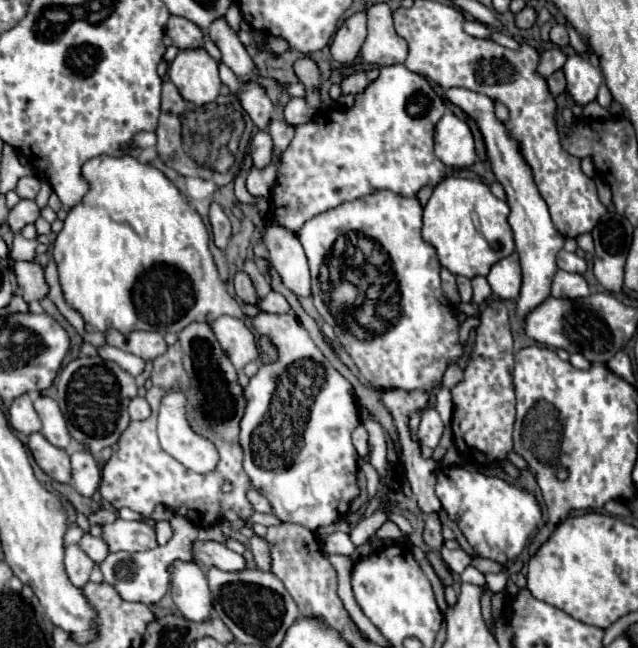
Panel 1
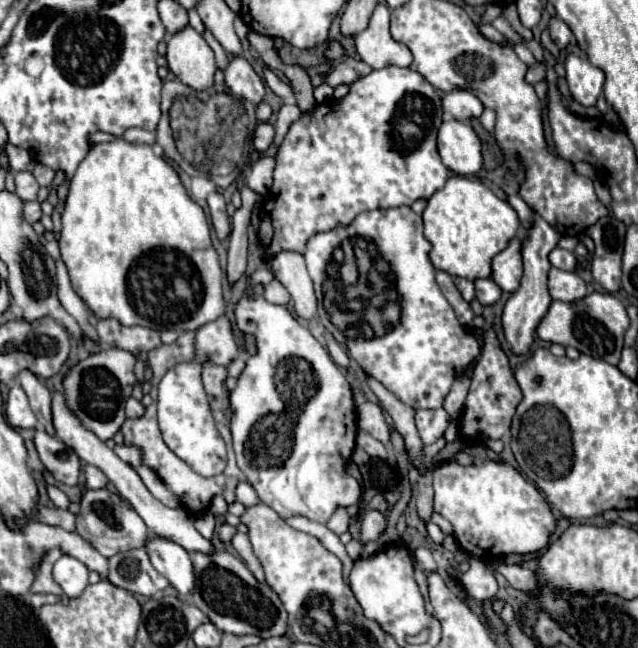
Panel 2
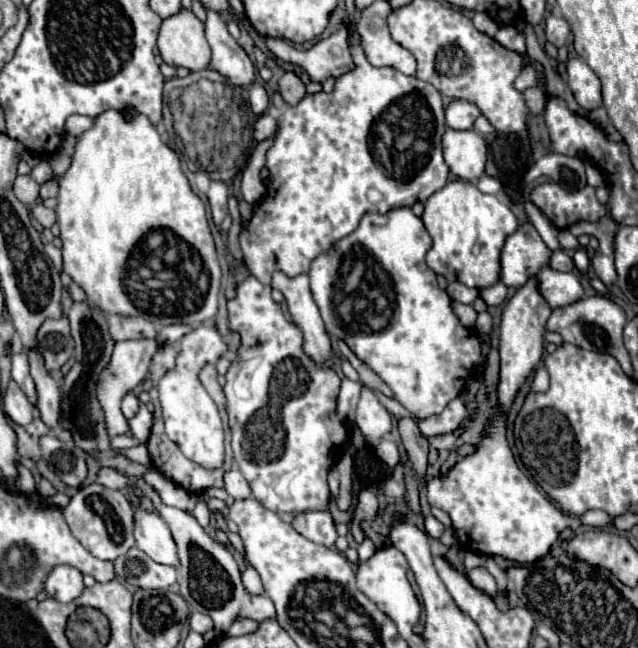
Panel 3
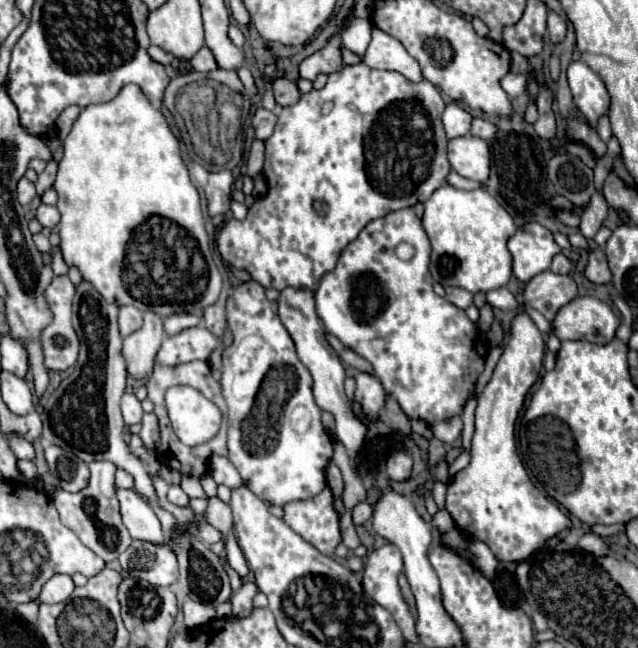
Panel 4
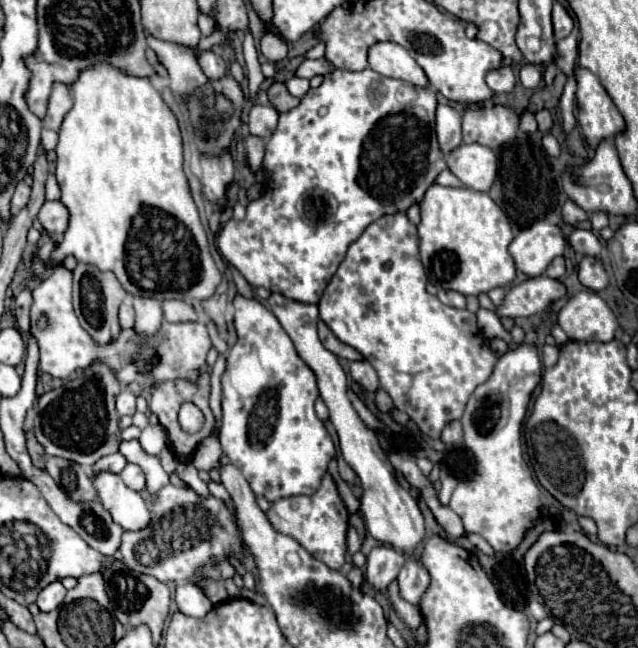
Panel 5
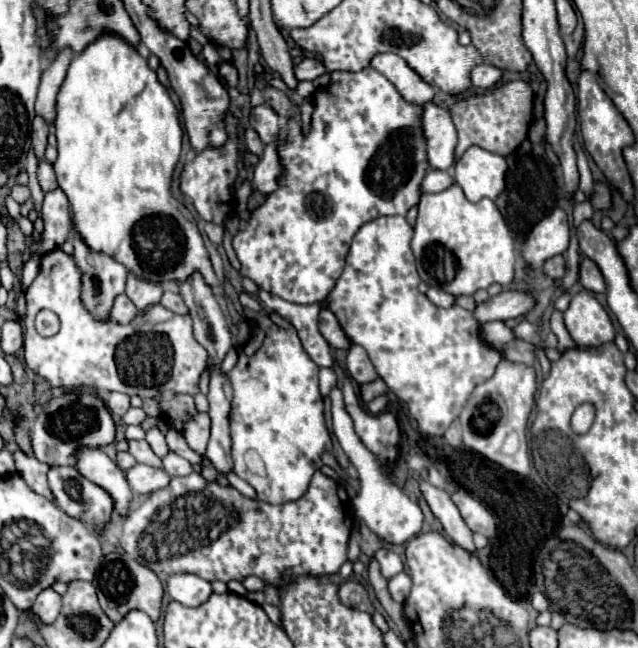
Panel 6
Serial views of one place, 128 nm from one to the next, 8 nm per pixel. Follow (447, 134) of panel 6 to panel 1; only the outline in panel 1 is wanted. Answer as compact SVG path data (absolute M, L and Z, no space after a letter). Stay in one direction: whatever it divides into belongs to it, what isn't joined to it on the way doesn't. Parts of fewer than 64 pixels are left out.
M450 88L450 90L446 90L446 98L452 104L456 104L458 108L462 108L478 124L478 128L480 128L480 132L484 136L484 144L486 144L488 160L492 164L492 172L494 172L496 180L504 186L506 202L510 206L508 222L510 222L510 226L514 230L516 252L520 256L520 266L522 266L522 274L524 274L516 310L524 318L532 308L540 306L550 296L550 284L552 284L552 278L554 278L554 274L558 270L556 254L564 246L564 238L556 232L556 228L554 228L554 224L550 220L548 206L546 206L544 198L540 196L540 192L536 188L532 170L530 170L528 162L522 156L518 140L512 138L508 134L508 130L506 130L506 124L496 118L494 100L488 98L486 94L472 92L472 90L466 90L466 88Z

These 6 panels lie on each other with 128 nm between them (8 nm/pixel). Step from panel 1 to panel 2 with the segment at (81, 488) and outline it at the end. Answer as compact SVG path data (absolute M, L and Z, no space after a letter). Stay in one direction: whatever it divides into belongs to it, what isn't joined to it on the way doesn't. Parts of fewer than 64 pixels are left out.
M84 464L82 466L82 476L84 476L84 486L88 490L100 490L108 486L108 478L104 476L104 472L100 472L100 468Z

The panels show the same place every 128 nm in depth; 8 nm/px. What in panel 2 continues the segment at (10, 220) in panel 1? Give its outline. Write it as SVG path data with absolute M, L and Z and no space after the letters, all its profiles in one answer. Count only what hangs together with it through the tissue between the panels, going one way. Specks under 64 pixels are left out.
M24 202L24 208L22 208L22 214L24 218L34 224L42 218L42 210L40 210L40 202Z

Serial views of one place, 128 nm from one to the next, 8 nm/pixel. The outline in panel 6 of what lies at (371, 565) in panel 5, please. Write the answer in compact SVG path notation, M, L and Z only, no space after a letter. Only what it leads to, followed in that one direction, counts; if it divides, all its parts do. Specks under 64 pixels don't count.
M378 550L378 552L374 554L374 558L378 560L380 570L382 570L382 574L384 574L386 578L392 578L392 576L396 576L398 572L404 570L402 558L400 558L398 554L392 554L392 550Z

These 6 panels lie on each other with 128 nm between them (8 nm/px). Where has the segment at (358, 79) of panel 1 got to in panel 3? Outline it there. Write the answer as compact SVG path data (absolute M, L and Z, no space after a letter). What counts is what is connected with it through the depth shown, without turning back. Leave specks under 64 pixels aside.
M344 26L304 52L292 48L282 38L266 38L266 48L284 62L300 64L308 72L312 82L324 82L330 76L338 78L344 72L356 68L348 46L348 30Z

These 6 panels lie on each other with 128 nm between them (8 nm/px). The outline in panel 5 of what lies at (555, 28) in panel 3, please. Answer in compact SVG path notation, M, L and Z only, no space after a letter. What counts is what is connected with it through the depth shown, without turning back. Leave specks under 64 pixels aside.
M554 2L554 10L552 10L552 26L554 26L554 36L556 40L560 38L566 38L572 28L574 28L574 20L572 16L566 12L566 8L558 2Z

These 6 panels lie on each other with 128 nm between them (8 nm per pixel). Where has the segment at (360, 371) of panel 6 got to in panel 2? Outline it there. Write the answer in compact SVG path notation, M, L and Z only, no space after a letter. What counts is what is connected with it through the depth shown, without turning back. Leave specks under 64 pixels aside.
M364 402L362 406L358 406L356 414L358 414L358 428L370 432L376 440L380 440L384 446L388 446L390 428L384 420L384 414L382 414L380 406L376 406L372 402Z

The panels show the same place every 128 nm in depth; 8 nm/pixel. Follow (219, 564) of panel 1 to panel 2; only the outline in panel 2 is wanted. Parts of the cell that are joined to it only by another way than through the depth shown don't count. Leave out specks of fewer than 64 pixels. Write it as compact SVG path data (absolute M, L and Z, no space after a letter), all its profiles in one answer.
M54 394L54 398L52 398L52 412L54 412L56 436L58 436L64 444L68 444L84 462L88 462L88 464L100 468L100 470L108 476L108 480L114 484L114 488L118 490L118 494L142 516L142 520L146 522L148 530L154 532L154 536L164 538L164 540L172 540L172 542L176 542L176 544L180 544L186 552L202 552L202 554L214 554L214 552L216 552L216 546L212 544L212 540L208 540L208 538L204 538L204 536L198 534L198 530L194 528L194 524L192 524L190 516L186 514L186 510L182 510L182 508L172 510L172 508L166 508L164 504L160 504L160 502L148 492L148 488L144 486L144 482L142 482L142 478L138 476L138 472L136 472L130 464L122 462L96 434L92 434L90 430L86 430L86 428L80 424L80 420L68 410L68 406L66 406L62 394Z

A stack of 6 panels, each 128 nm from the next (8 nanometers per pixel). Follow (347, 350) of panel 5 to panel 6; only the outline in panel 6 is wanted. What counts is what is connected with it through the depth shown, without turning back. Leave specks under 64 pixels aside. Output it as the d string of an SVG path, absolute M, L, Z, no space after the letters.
M320 310L318 324L320 324L320 334L326 338L326 342L332 348L336 348L336 350L348 350L350 348L350 340L342 332L336 316L330 310Z

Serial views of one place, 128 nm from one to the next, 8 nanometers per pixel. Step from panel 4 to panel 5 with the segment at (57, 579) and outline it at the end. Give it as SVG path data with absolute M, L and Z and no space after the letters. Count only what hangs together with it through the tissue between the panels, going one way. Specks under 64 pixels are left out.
M56 580L56 582L48 584L48 586L38 594L36 604L38 604L38 608L40 608L42 612L50 612L50 610L56 610L56 608L64 602L64 596L66 596L66 588L62 586L60 580Z

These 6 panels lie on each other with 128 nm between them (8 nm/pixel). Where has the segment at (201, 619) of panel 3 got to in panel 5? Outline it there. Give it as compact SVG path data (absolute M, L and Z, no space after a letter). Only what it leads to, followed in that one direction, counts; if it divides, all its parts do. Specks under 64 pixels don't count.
M184 582L176 588L176 596L174 596L176 604L178 604L178 610L186 616L192 616L192 618L202 618L206 616L214 604L204 596L202 588L198 588L196 584L192 582Z

